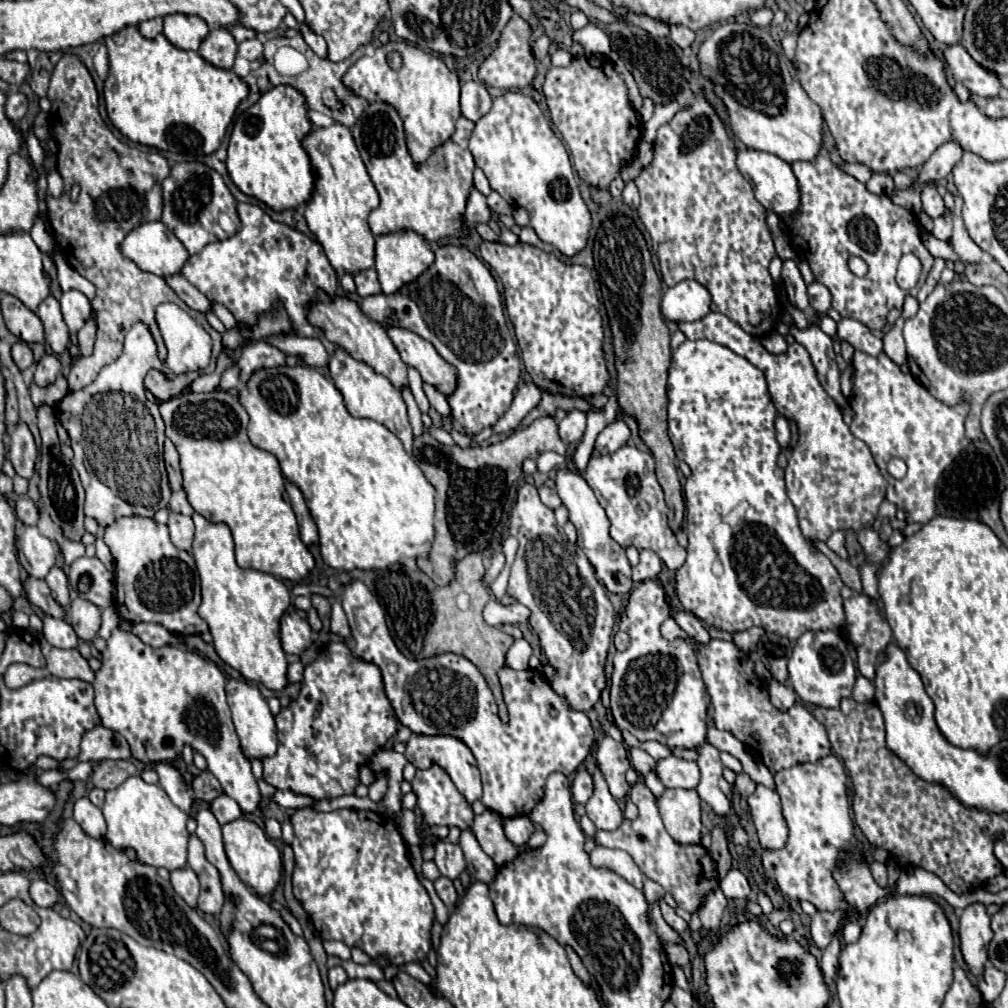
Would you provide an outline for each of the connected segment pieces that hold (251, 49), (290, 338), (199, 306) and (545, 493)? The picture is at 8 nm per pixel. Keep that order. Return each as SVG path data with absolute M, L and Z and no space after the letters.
M258 37L254 39L246 39L238 45L238 55L248 59L248 61L256 61L262 59L262 41Z
M286 335L286 337L268 337L264 339L270 345L276 345L280 351L288 355L300 357L310 367L326 367L328 355L320 339L316 337L298 337L298 335Z
M178 273L176 277L164 277L164 281L168 283L168 287L174 289L174 293L176 293L188 307L192 307L192 309L196 309L196 311L202 311L202 313L210 311L210 301L208 301L192 283L188 283L180 273Z
M540 487L538 493L540 493L542 503L544 503L548 509L556 509L556 507L562 505L562 501L560 501L560 497L558 497L558 493L556 493L554 487Z

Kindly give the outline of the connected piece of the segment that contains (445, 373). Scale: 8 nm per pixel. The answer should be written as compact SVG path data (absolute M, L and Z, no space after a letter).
M388 327L386 333L392 339L394 347L398 349L402 361L408 367L414 367L426 383L434 385L444 395L450 395L456 389L454 367L436 353L432 343L428 343L420 335L412 333L408 329L400 329L400 327Z

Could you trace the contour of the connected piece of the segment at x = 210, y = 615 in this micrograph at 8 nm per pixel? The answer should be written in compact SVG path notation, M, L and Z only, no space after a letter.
M198 513L192 515L192 521L196 525L192 555L196 559L202 589L198 615L210 627L216 653L222 661L240 671L244 679L262 683L270 691L286 689L288 659L280 645L280 617L284 609L292 605L286 585L268 573L240 569L234 559L232 533L224 523L214 525Z

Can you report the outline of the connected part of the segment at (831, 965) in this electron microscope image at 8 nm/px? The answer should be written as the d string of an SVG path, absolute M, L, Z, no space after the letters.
M838 933L832 937L830 945L824 949L822 953L822 971L826 975L826 981L832 983L832 977L836 975L836 969L838 969L838 955L840 955L840 939L838 939Z

